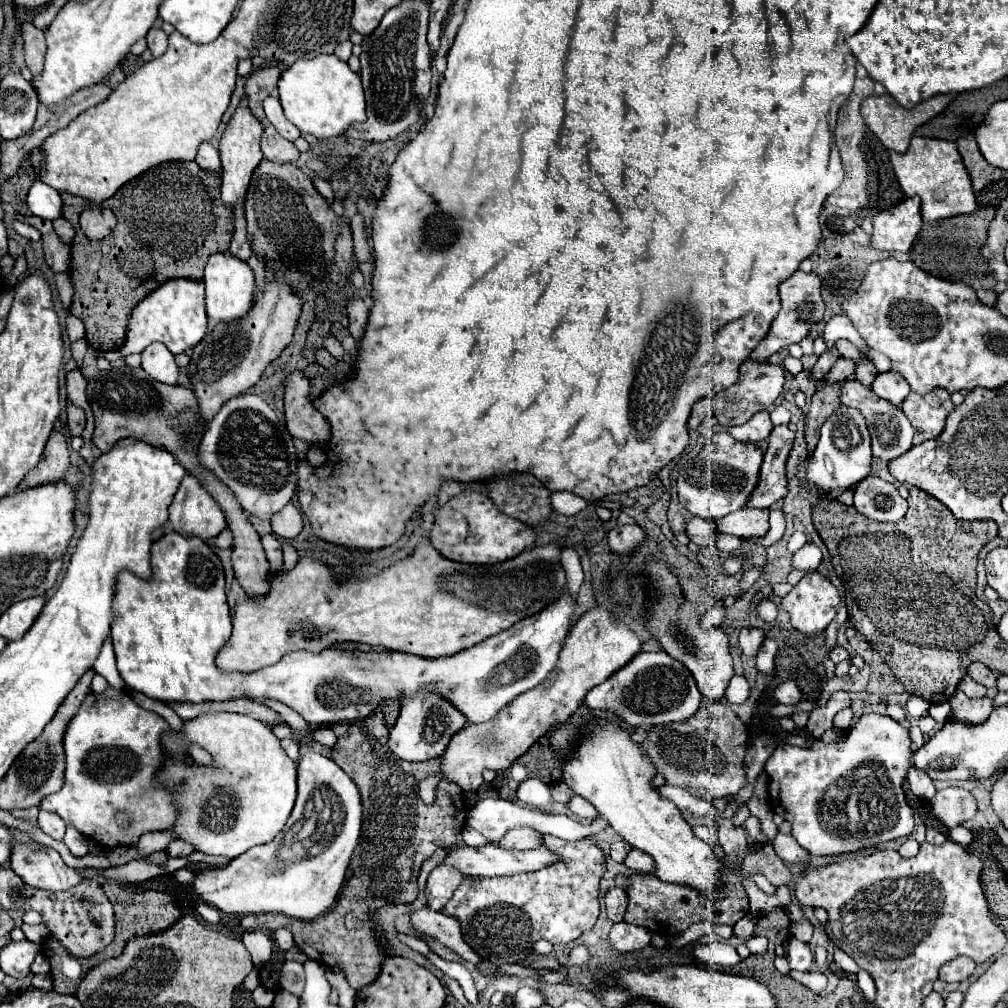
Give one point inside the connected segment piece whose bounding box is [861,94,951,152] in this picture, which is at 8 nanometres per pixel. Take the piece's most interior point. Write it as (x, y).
(893, 125)

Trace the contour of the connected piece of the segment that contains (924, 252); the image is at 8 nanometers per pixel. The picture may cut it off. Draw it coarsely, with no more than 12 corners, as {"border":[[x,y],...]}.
{"border":[[995,208],[927,222],[909,256],[949,282],[991,270]]}

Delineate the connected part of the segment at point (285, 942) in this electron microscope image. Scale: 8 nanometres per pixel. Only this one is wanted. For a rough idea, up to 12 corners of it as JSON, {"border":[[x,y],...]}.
{"border":[[285,928],[275,930],[275,942],[281,950],[295,946],[291,932]]}

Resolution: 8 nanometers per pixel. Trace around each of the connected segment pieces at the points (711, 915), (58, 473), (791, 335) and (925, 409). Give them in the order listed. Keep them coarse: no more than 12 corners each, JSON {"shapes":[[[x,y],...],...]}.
{"shapes":[[[631,874],[625,922],[665,938],[695,922],[737,924],[749,900],[735,888],[717,900],[653,874]],[[53,430],[39,464],[19,484],[27,490],[61,480],[69,468],[67,442]],[[797,270],[751,360],[799,344],[821,322],[821,280]],[[943,388],[911,392],[901,410],[915,428],[913,444],[937,438],[953,410]]]}

